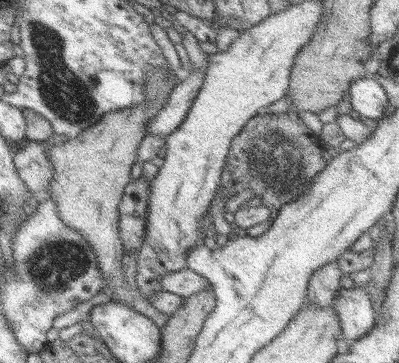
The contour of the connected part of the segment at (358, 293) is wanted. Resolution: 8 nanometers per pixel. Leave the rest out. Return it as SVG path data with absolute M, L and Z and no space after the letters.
M363 286L350 289L340 287L337 294L331 308L339 318L340 338L351 344L373 329L378 315L373 310L372 302Z

